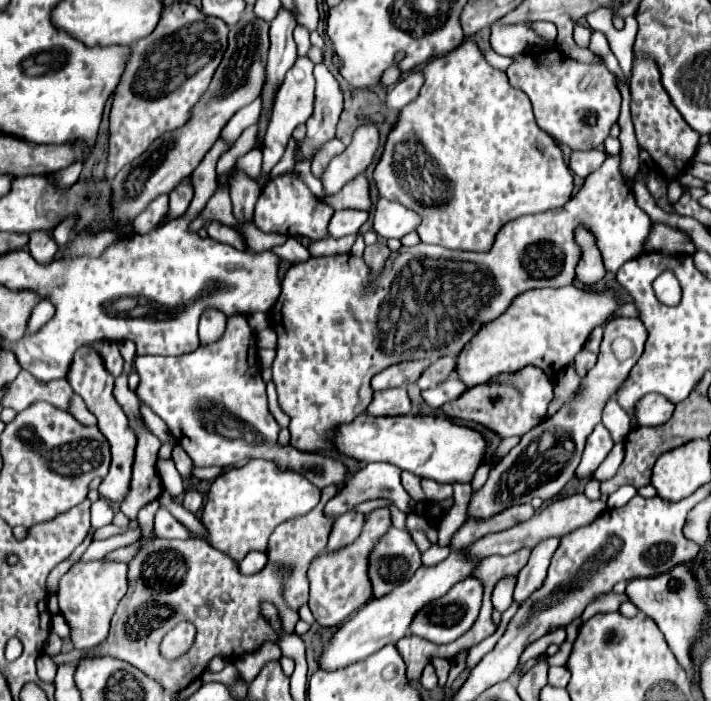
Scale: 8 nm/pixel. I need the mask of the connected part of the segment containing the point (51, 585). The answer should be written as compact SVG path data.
M91 526L90 532L88 533L86 540L84 540L84 542L80 546L78 546L78 548L76 548L76 550L74 550L74 552L68 558L66 558L66 560L60 562L50 572L46 581L48 591L57 593L60 579L77 561L80 560L83 553L87 550L88 546L90 545L95 531L96 530Z

